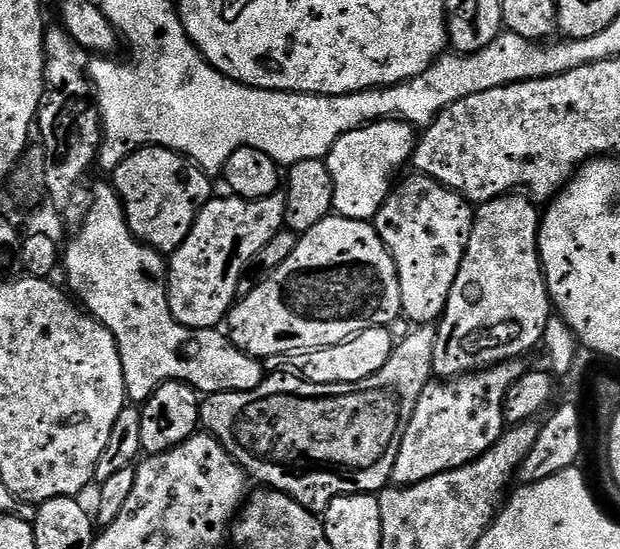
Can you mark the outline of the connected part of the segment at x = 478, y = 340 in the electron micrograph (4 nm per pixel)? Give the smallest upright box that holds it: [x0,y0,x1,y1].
[433,193,554,381]

